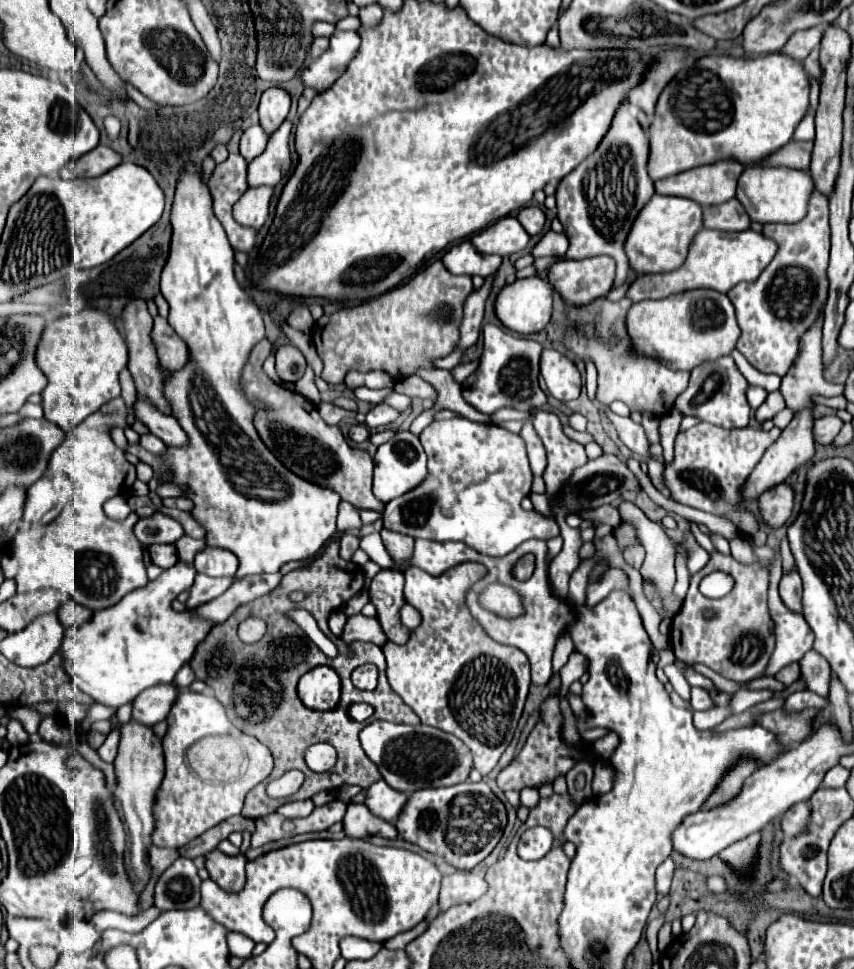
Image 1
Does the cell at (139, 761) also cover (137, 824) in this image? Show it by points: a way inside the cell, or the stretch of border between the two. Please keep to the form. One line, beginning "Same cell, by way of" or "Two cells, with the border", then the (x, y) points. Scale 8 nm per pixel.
Same cell, by way of (129, 812)

